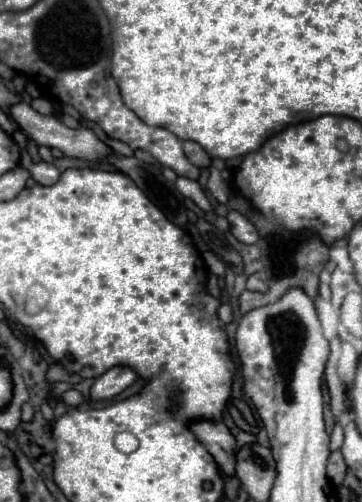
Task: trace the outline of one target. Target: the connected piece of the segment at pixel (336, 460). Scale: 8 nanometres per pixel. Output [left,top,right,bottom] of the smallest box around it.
[328,450,346,486]

